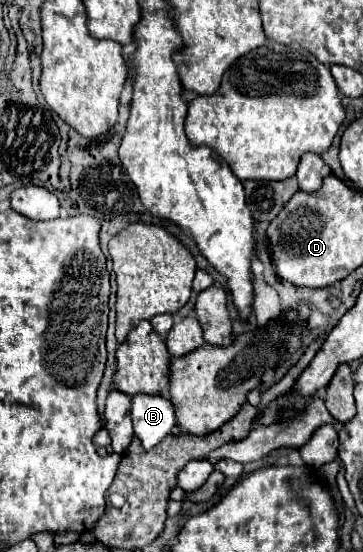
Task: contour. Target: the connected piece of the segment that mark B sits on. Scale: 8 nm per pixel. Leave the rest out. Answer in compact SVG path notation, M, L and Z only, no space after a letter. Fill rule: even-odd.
M137 394L133 396L133 430L141 440L143 448L153 448L177 426L175 404L159 394Z

